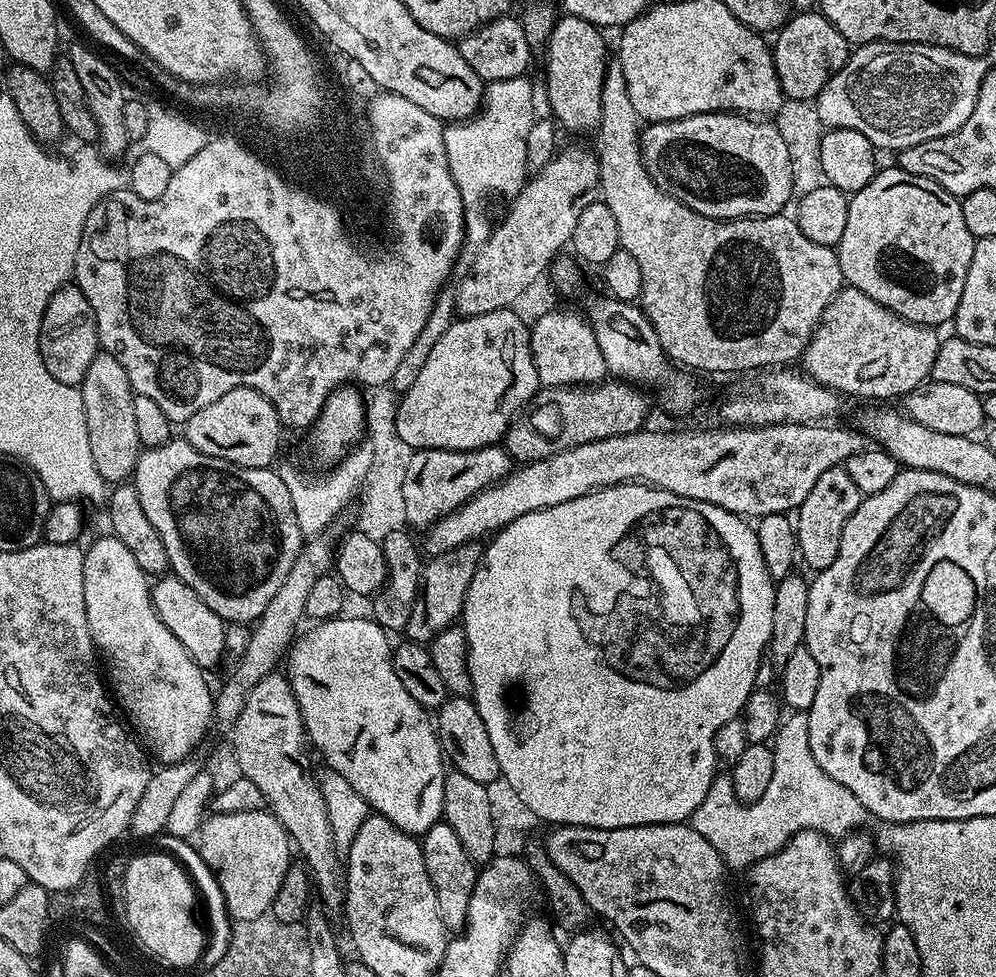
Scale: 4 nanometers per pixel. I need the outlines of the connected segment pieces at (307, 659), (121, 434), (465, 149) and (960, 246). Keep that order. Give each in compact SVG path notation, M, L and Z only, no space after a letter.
M341 615L338 622L313 623L309 632L301 631L286 652L286 677L296 696L307 739L311 747L313 744L324 755L323 763L338 770L362 794L373 813L386 817L398 830L420 838L430 826L441 823L444 814L442 786L446 757L440 751L440 738L429 709L414 702L398 674L394 674L389 633L375 622L364 624L362 617L348 615Z
M100 350L79 389L82 406L86 410L90 454L94 458L94 466L98 466L98 474L112 486L127 481L135 473L142 445L138 438L138 422L134 418L134 393L130 378L126 378L126 370L122 370L122 362Z
M528 76L493 80L485 87L484 102L480 111L468 120L452 122L444 129L446 142L446 162L450 162L450 174L454 174L454 182L458 182L458 194L462 194L464 203L464 246L460 249L460 256L456 260L454 269L457 277L464 277L471 268L475 256L490 238L494 229L494 220L488 217L488 199L491 196L507 196L512 198L523 187L530 176L527 166L526 138L538 112L532 105L536 92L532 89Z
M892 166L892 168L881 167L877 171L876 177L866 186L862 186L862 190L851 193L848 201L848 213L846 214L846 231L842 233L836 253L840 259L845 281L851 287L862 290L862 294L874 298L874 302L886 306L894 314L898 314L910 322L941 326L940 324L946 323L947 320L949 323L956 315L958 302L962 298L962 286L966 286L966 270L970 270L970 262L974 258L976 241L976 237L970 234L970 230L966 230L966 218L962 218L962 206L957 197L950 195L943 186L930 178L922 178L918 174L906 174L906 170L902 170L898 166Z

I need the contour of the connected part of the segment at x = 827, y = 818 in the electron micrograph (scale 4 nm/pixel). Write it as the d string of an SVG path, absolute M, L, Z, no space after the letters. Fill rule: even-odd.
M792 712L791 715L781 723L779 732L774 737L774 774L770 777L770 786L766 786L766 794L762 794L762 798L758 798L758 802L753 804L741 804L740 799L734 794L734 786L732 785L732 777L728 774L717 774L710 782L710 790L706 790L706 798L702 798L702 806L698 806L698 810L694 810L694 814L690 818L690 826L694 830L698 830L698 834L702 834L702 838L706 838L706 842L710 842L710 846L714 846L714 850L718 850L718 854L724 859L725 865L729 869L741 868L747 870L753 864L757 864L762 858L766 858L770 854L774 854L782 846L786 846L786 842L793 834L801 830L811 830L814 832L823 832L829 838L843 838L849 832L859 829L863 820L866 820L866 813L862 802L858 802L858 798L854 798L854 794L850 794L850 790L846 790L846 786L842 786L842 782L834 782L834 778L830 778L830 774L826 774L822 770L822 766L818 766L818 762L814 762L814 754L810 754L810 738L808 731L810 730L810 718L807 712Z

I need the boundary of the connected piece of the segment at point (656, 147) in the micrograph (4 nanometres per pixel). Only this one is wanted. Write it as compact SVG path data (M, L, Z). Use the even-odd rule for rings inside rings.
M707 112L706 114L687 116L681 120L657 120L649 123L641 131L640 153L642 154L642 162L650 174L650 178L659 188L666 190L666 194L678 198L678 202L690 206L690 210L694 210L698 214L709 216L715 220L739 220L753 216L774 216L783 213L787 209L784 207L787 206L788 199L793 199L794 196L792 190L793 170L789 151L786 150L786 143L782 140L782 136L779 134L775 123L769 122L764 118L741 116L735 112Z

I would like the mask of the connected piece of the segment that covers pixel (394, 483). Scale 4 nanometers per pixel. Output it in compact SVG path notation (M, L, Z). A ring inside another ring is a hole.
M396 425L382 429L369 427L368 446L372 452L372 463L367 476L364 478L358 498L361 505L358 508L356 528L368 538L381 541L391 531L404 528L407 525L402 485L403 479L406 478L406 469L410 466L410 459L413 458L416 450L398 436Z

